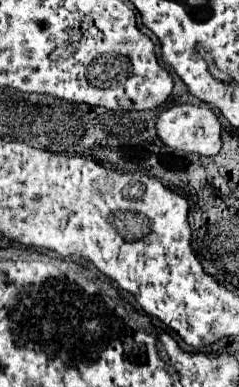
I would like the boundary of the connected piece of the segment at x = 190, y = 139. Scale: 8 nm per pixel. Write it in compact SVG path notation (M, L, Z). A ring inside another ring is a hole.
M195 105L169 107L157 117L155 127L157 127L159 139L167 147L173 147L173 149L197 153L197 155L205 155L205 157L217 155L221 149L221 125L219 125L217 117L213 115L213 111L207 107L195 107Z

